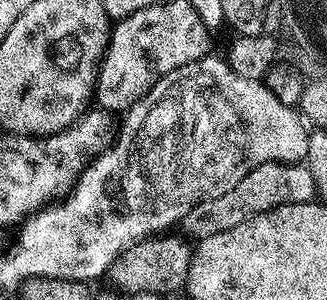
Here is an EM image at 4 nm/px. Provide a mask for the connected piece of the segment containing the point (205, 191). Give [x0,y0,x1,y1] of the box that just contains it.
[16,54,310,282]

